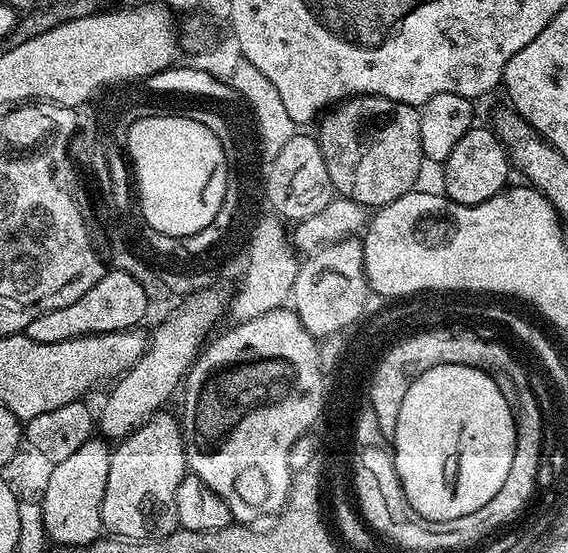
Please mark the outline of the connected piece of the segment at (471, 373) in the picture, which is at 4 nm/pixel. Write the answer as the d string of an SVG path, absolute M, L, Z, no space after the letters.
M442 364L422 372L422 376L416 378L416 386L412 386L408 393L408 402L402 402L401 411L398 412L398 424L395 434L391 435L390 442L394 447L394 457L396 459L396 471L400 477L402 488L406 492L406 500L426 520L431 522L445 522L446 520L458 520L458 516L470 516L470 512L478 512L482 504L490 504L494 496L498 496L498 488L506 484L506 476L514 474L511 468L513 459L517 456L515 444L518 441L516 437L516 421L512 419L512 409L506 396L498 388L495 378L491 374L482 372L473 366L463 366L462 364Z

